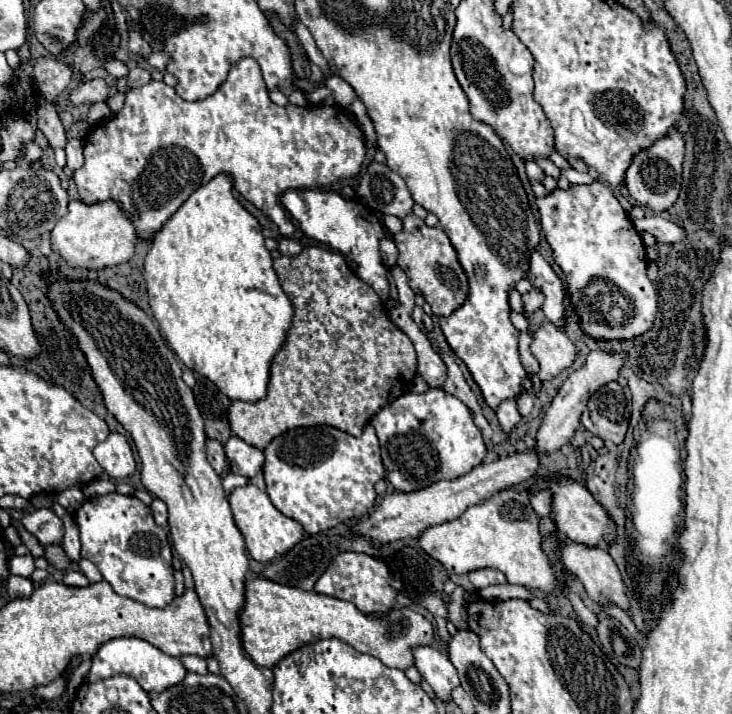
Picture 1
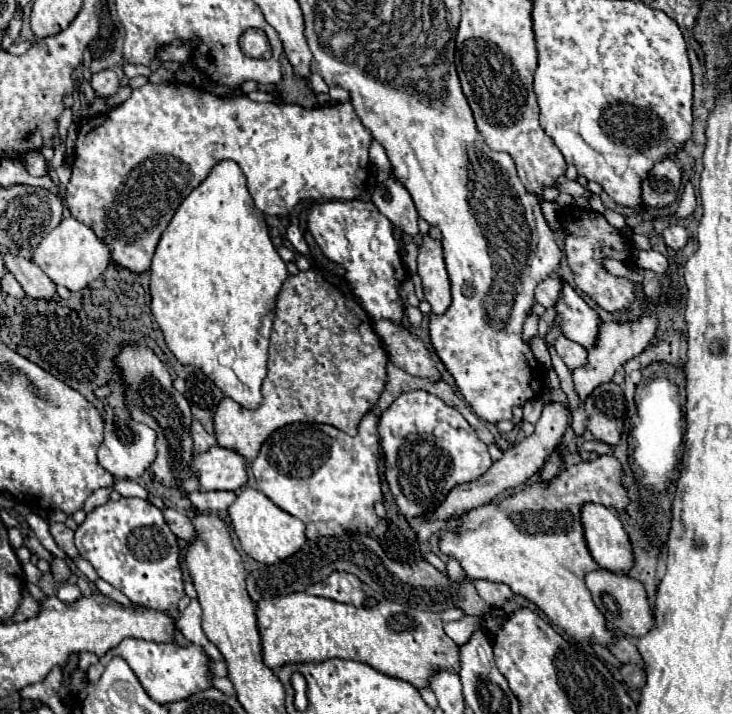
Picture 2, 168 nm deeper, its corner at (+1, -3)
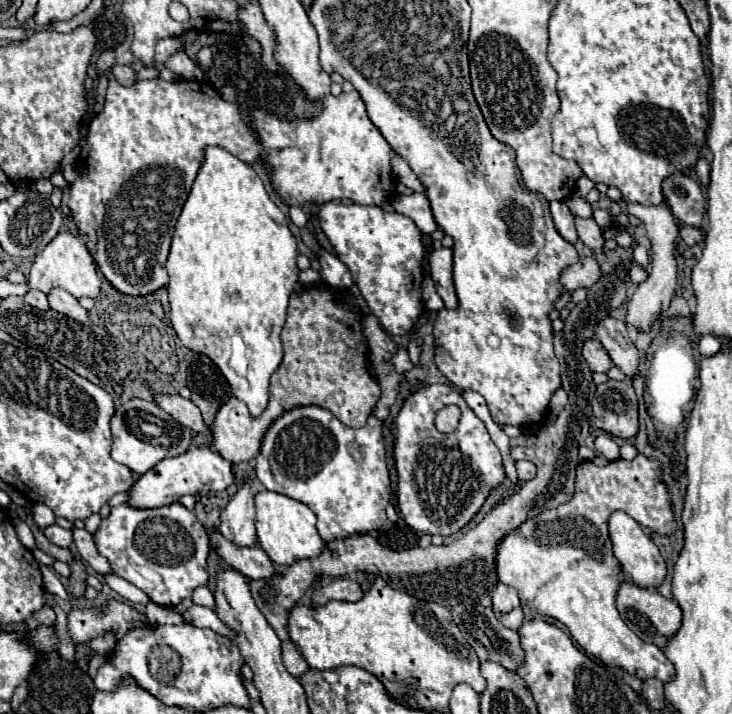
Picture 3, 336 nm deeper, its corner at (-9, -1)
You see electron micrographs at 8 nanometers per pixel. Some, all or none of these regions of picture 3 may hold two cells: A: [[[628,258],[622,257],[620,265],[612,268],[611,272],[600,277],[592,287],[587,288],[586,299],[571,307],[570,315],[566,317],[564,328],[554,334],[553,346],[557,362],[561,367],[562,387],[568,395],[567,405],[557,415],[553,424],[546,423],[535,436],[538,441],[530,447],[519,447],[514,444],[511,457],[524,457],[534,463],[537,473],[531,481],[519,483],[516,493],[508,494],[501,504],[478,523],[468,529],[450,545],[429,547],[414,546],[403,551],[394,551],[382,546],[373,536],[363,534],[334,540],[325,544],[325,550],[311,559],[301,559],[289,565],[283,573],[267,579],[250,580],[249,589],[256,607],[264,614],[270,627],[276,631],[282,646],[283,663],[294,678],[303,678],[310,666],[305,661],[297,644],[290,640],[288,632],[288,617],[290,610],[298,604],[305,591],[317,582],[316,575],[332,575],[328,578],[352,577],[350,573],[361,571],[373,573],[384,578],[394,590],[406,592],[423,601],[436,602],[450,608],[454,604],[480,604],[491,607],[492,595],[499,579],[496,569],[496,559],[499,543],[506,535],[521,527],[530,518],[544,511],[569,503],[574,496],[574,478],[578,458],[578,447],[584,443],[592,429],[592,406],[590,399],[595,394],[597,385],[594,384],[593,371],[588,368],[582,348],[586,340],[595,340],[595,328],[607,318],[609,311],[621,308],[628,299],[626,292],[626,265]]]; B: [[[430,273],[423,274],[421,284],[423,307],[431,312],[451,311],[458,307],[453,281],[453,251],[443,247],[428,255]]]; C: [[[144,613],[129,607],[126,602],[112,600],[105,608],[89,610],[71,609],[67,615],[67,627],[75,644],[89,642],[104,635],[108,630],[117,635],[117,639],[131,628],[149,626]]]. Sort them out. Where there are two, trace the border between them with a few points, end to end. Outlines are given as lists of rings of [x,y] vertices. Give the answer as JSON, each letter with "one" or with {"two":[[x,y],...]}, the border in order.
{"A":"one","B":{"two":[[431,274],[430,277],[435,286],[435,291],[441,298],[445,310]]},"C":"one"}

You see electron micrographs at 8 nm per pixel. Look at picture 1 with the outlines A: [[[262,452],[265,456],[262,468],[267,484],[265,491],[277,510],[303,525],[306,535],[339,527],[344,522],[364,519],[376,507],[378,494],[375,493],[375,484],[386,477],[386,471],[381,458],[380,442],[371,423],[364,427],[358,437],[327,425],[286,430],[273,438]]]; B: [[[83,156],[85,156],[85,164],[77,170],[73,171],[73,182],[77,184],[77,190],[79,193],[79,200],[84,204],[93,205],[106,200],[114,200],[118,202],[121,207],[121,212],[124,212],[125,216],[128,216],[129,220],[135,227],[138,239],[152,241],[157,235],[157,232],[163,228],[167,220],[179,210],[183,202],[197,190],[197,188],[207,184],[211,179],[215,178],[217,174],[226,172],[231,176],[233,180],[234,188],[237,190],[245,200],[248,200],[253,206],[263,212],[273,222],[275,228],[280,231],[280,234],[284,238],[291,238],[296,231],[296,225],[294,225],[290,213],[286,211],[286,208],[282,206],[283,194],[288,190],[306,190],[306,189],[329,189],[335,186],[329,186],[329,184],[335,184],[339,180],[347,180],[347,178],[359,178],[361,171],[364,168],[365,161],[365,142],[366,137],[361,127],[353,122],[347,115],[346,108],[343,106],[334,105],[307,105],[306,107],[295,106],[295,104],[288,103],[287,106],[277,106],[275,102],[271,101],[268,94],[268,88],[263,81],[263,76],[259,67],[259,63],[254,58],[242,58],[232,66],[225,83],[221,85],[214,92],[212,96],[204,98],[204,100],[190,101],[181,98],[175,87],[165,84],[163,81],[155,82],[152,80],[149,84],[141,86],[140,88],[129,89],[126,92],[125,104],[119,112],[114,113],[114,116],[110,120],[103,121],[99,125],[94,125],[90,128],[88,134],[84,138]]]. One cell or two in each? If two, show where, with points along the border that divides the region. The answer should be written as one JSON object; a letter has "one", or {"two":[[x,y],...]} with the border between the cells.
{"A":"one","B":"one"}

